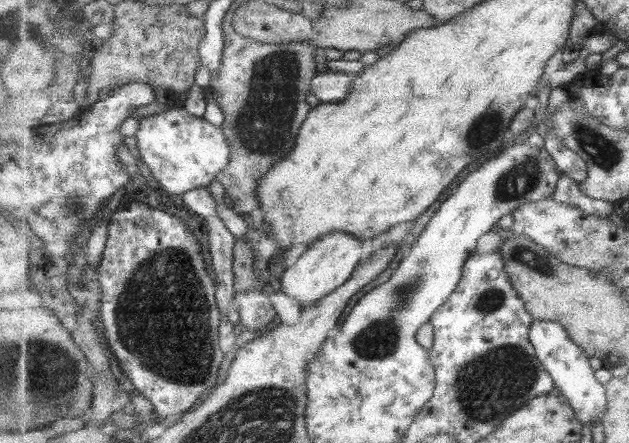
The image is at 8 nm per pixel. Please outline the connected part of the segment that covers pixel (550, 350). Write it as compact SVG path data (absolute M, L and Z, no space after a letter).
M533 321L530 340L535 346L535 352L546 371L553 377L556 389L560 389L566 399L574 407L579 421L589 424L593 419L603 421L609 410L609 397L606 386L597 381L595 369L591 367L589 353L573 340L566 327L558 321Z

